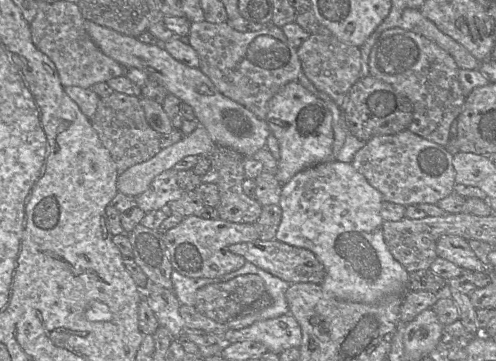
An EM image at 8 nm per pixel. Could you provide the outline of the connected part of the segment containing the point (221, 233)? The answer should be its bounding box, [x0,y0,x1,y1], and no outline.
[163,216,259,278]

